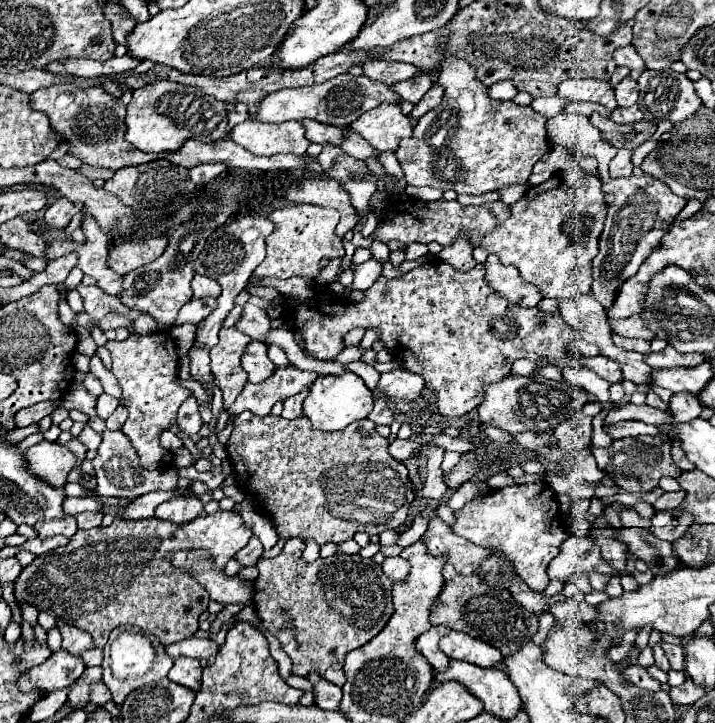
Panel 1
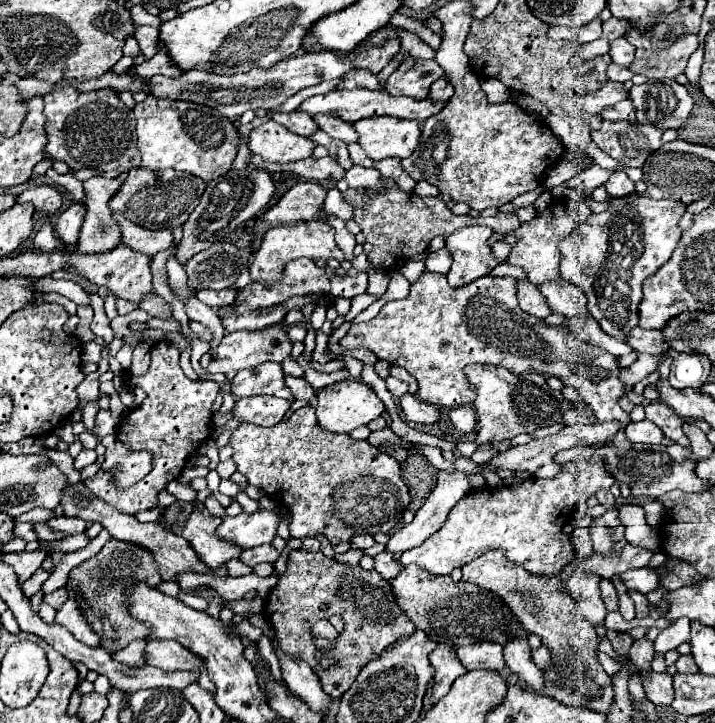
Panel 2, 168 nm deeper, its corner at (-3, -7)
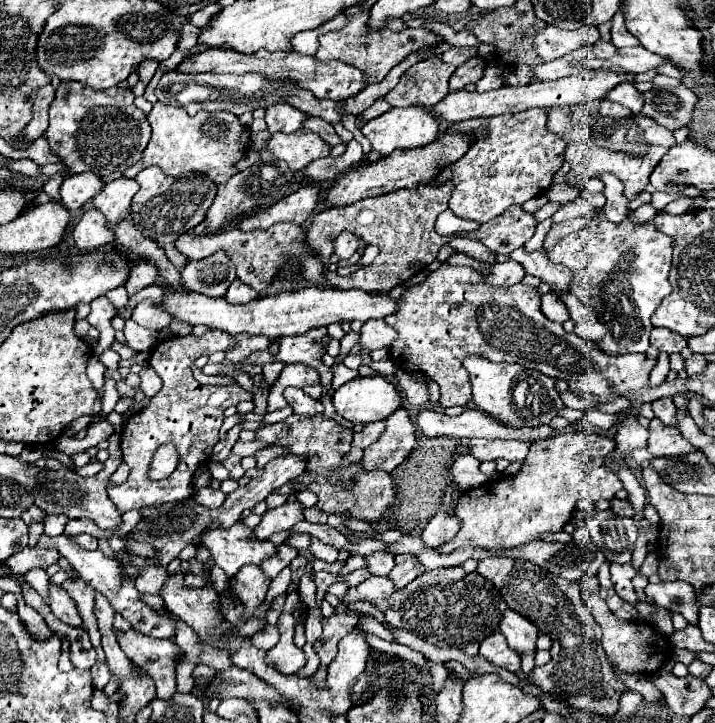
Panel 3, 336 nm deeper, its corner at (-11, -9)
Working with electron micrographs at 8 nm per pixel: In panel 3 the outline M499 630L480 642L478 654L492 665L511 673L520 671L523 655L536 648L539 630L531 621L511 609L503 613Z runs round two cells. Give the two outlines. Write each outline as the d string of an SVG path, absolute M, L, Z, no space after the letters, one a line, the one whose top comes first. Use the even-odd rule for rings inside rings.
M508 609L503 613L499 624L500 633L504 635L511 650L520 657L536 648L535 642L539 630L523 615Z
M500 632L492 633L480 642L478 654L485 657L489 663L511 673L520 671L521 658L515 651L511 650L504 635Z

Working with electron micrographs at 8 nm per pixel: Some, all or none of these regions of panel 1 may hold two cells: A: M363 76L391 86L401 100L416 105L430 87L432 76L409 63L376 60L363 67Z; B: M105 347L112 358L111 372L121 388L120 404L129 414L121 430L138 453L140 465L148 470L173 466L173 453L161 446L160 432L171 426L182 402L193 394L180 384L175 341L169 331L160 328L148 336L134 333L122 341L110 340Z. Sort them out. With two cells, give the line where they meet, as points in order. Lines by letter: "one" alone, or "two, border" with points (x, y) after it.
A: two, border (421, 72), (416, 77), (396, 81), (391, 86)
B: one

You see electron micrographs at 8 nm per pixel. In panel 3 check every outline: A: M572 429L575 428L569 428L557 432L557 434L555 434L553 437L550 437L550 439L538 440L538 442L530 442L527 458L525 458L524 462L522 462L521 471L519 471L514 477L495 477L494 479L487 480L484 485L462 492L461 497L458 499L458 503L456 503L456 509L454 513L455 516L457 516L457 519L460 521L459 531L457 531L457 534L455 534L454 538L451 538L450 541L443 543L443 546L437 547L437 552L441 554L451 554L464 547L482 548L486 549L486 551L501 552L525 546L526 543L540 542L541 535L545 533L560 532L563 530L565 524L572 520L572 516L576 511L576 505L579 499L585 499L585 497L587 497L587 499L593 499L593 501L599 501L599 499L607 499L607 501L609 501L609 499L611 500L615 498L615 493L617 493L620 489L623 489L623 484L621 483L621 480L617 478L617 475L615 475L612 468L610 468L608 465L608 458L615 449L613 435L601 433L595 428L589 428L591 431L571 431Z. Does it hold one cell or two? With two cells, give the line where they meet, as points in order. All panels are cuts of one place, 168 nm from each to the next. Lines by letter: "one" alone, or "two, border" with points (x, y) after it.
A: one

